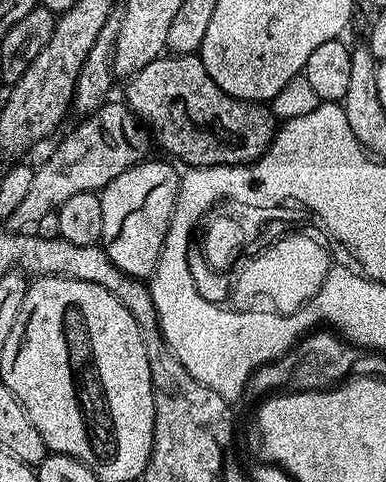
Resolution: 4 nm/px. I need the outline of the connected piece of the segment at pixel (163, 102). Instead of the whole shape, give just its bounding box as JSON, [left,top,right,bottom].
[124,53,275,167]

